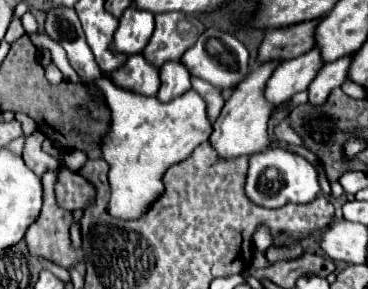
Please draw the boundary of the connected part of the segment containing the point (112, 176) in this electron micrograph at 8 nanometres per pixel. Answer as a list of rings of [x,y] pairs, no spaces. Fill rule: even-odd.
[[[98,78],[96,84],[112,110],[112,128],[102,144],[104,160],[110,164],[108,182],[112,196],[108,212],[120,220],[136,220],[164,190],[164,172],[172,164],[186,160],[196,146],[210,138],[212,122],[208,120],[206,102],[196,90],[188,90],[170,102],[160,102],[156,96],[140,96],[116,88],[106,78]]]

